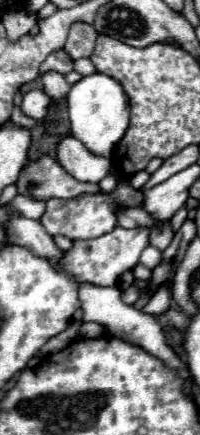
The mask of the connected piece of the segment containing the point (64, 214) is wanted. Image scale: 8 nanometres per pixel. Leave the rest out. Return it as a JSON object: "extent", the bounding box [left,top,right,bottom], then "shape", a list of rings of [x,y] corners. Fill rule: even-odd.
{"extent":[39,182,143,240],"shape":[[[119,182],[109,194],[83,194],[75,200],[49,200],[45,204],[45,214],[39,218],[43,228],[55,236],[67,236],[69,240],[87,240],[111,232],[117,226],[117,216],[123,208],[133,208],[143,204],[143,190],[135,190],[129,182]]]}

